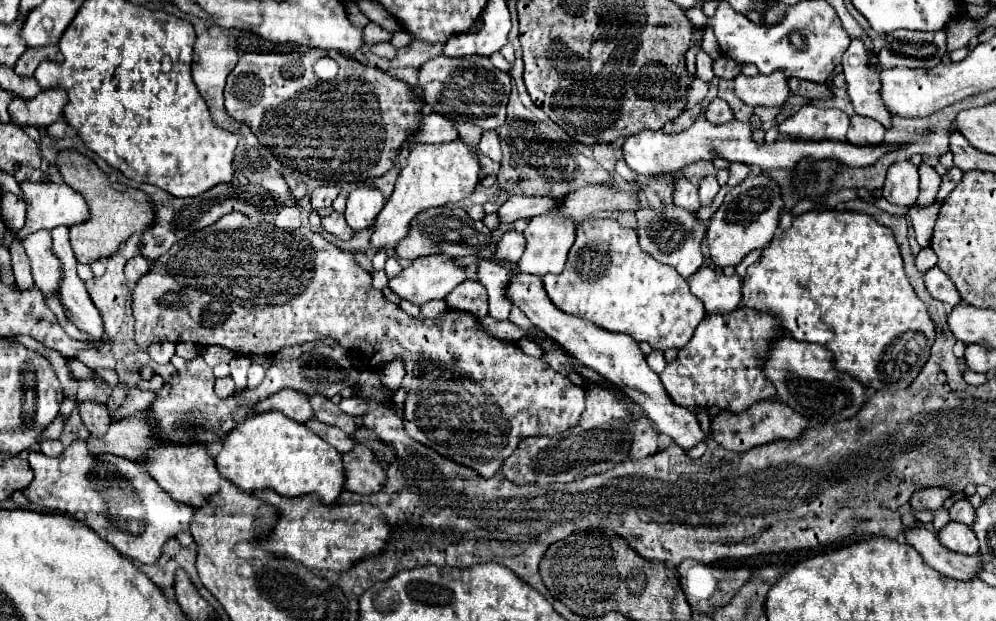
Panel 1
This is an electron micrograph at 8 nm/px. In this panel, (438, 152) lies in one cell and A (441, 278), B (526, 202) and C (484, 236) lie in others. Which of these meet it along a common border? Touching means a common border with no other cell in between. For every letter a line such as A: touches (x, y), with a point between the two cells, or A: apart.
A: apart
B: apart
C: touches (419, 214)

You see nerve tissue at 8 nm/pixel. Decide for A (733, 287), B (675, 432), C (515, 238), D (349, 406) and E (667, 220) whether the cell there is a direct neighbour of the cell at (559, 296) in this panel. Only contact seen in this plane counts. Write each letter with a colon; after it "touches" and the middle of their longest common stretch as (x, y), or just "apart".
A: touches (696, 296)
B: touches (582, 317)
C: apart
D: apart
E: touches (656, 259)

